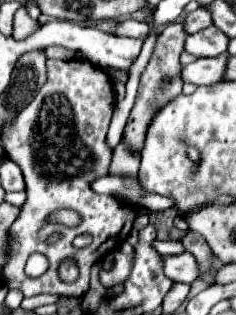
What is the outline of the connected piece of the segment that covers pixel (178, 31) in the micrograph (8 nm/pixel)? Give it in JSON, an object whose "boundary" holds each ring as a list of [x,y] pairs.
{"boundary":[[[171,23],[167,25],[159,35],[157,35],[157,43],[155,43],[155,49],[153,49],[153,55],[141,75],[141,81],[139,81],[139,93],[137,93],[137,101],[135,101],[135,107],[129,115],[129,121],[127,121],[127,127],[125,127],[125,133],[123,133],[123,139],[135,149],[135,151],[141,151],[143,147],[143,141],[145,141],[145,133],[147,133],[147,125],[149,121],[153,119],[153,115],[163,107],[167,105],[171,99],[175,99],[179,93],[181,93],[181,63],[179,63],[179,55],[183,51],[183,41],[185,39],[185,33],[183,33],[183,25],[181,23]]]}

